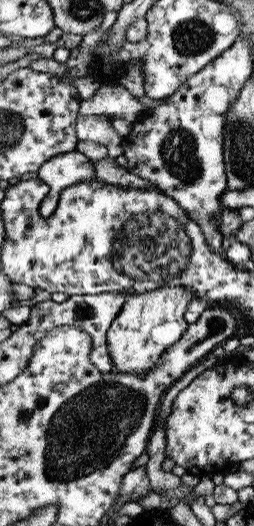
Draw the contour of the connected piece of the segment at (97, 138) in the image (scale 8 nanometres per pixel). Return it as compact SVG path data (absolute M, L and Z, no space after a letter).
M104 114L98 116L77 116L76 138L80 142L96 142L106 146L109 156L118 157L123 154L123 139L112 127L111 120Z

